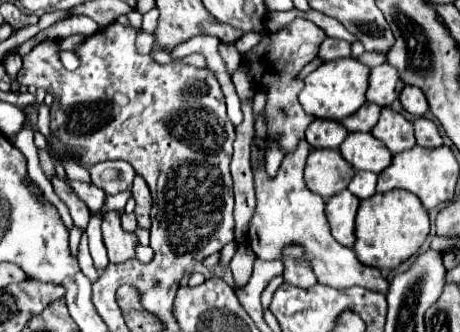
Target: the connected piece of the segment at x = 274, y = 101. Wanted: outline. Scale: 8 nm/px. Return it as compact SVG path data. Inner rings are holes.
M294 19L290 25L280 29L278 33L266 33L262 41L248 53L244 59L250 65L250 73L256 79L260 89L268 91L268 103L266 103L266 117L268 117L268 137L280 141L284 153L290 153L296 149L298 141L304 137L306 127L314 121L312 115L304 113L302 105L298 103L298 93L302 89L302 81L296 79L300 69L310 63L320 43L326 39L324 31L316 27L308 19ZM252 59L258 59L258 63L252 63Z

